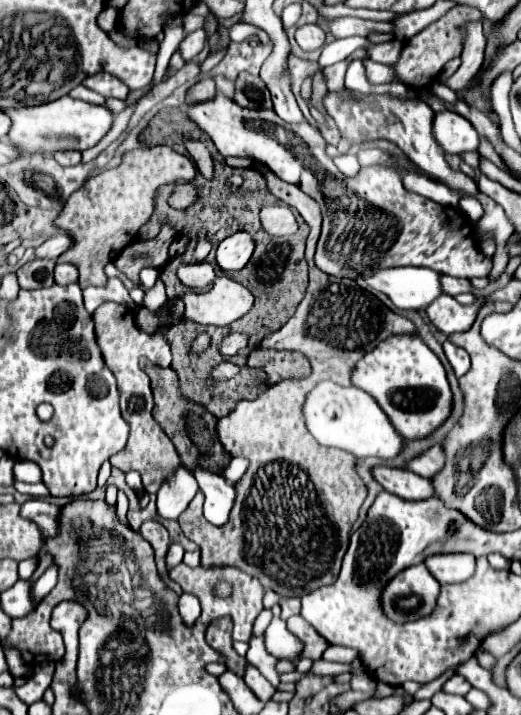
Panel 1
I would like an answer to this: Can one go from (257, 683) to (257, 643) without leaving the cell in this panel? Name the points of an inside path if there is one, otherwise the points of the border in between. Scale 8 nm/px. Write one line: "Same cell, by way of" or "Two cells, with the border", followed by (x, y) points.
Two cells, with the border (248, 664), (258, 668), (262, 676), (272, 686), (276, 687)

